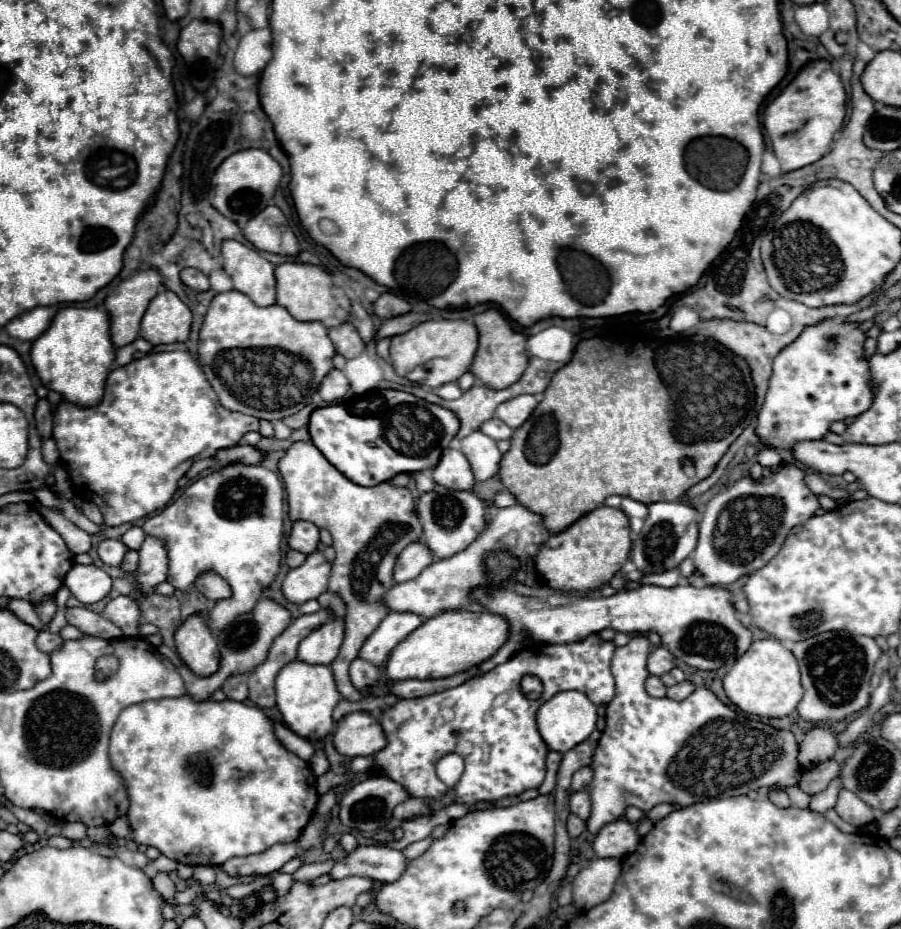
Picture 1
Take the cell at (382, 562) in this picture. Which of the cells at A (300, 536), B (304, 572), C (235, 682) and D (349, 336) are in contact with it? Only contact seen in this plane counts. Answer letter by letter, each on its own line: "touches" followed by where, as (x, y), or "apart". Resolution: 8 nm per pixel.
A: touches (309, 521)
B: touches (329, 578)
C: apart
D: apart

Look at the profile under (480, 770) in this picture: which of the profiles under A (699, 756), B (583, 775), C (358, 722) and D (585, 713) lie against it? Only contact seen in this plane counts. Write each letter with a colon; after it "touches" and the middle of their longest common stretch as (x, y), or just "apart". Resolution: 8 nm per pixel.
A: touches (612, 676)
B: apart
C: touches (384, 734)
D: touches (550, 698)

